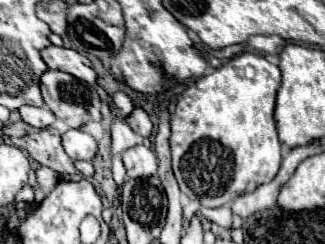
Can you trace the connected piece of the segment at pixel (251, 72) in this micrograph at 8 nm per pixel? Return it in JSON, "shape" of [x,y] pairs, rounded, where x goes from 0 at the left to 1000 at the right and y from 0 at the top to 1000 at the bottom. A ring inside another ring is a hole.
{"shape":[[[742,217],[729,234],[717,234],[711,250],[686,258],[680,275],[655,283],[649,299],[625,307],[606,348],[588,348],[575,357],[563,381],[545,389],[545,439],[538,439],[538,463],[526,471],[526,643],[532,643],[532,709],[538,709],[538,734],[557,766],[557,783],[594,816],[594,824],[612,824],[625,848],[680,848],[680,840],[698,840],[711,832],[717,816],[754,799],[754,791],[778,791],[797,758],[809,750],[828,750],[834,734],[846,734],[846,717],[858,709],[858,684],[865,684],[865,586],[858,586],[858,561],[852,561],[852,529],[846,529],[846,496],[840,496],[840,447],[846,447],[846,381],[858,365],[858,340],[865,340],[865,299],[858,299],[858,275],[828,258],[809,225],[791,225],[791,217]]]}

